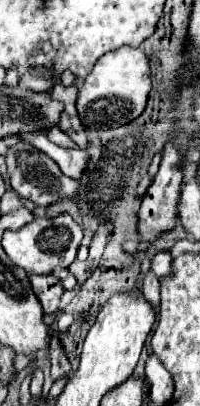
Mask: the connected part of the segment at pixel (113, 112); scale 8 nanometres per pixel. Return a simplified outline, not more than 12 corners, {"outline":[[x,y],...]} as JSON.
{"outline":[[144,51],[98,59],[78,95],[88,129],[142,115],[152,89]]}

